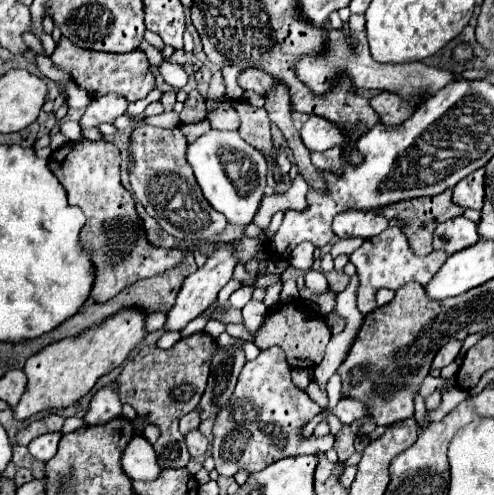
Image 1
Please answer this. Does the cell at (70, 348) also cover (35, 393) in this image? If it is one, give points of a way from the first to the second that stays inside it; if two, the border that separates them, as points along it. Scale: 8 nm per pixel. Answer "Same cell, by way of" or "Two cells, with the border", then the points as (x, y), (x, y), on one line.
Same cell, by way of (53, 371)

